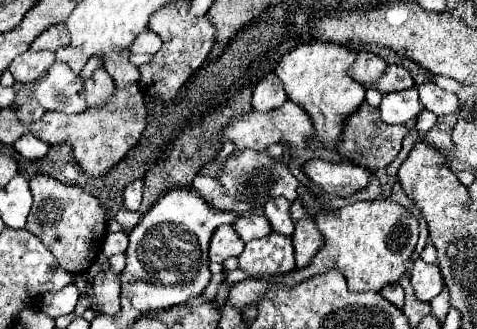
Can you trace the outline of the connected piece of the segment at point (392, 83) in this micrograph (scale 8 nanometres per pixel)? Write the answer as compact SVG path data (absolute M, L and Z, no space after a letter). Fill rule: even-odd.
M391 65L391 67L387 67L387 71L381 75L379 81L375 81L375 83L371 83L367 87L377 87L383 93L403 91L403 89L413 87L413 77L411 77L411 73L405 67Z

